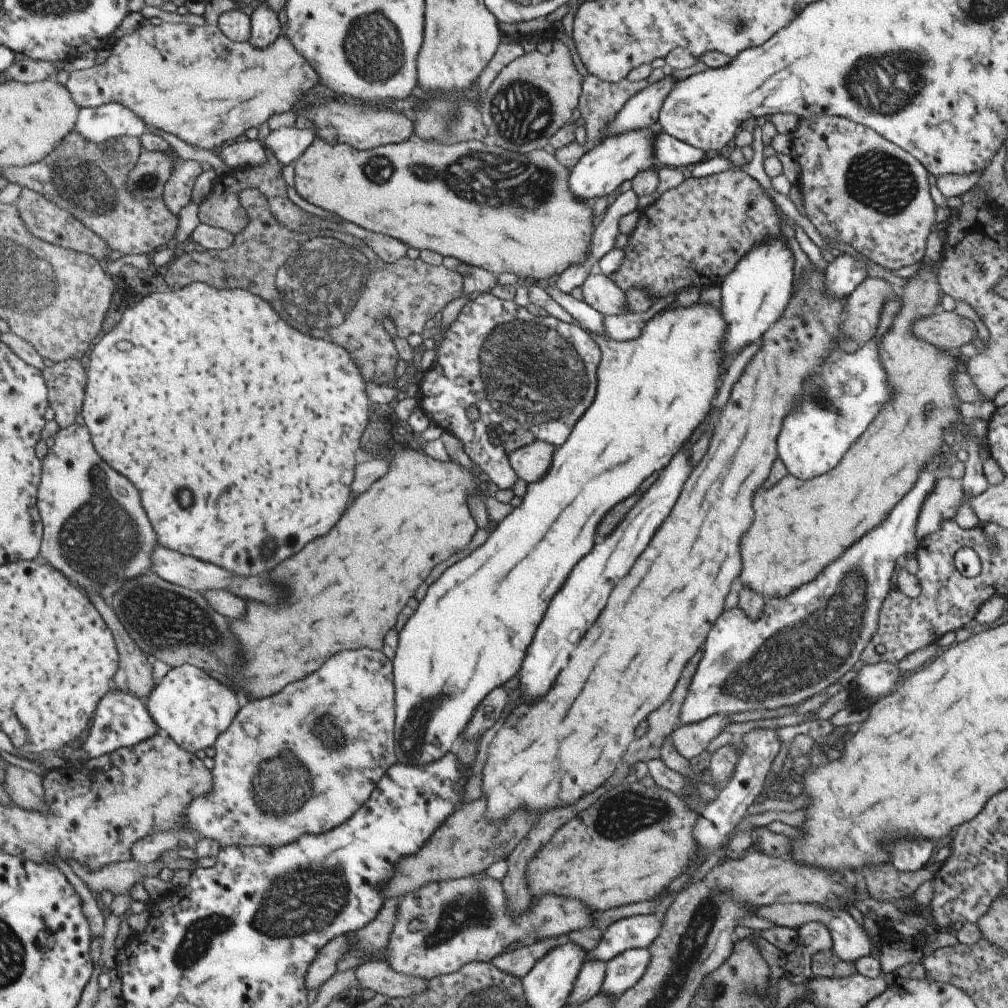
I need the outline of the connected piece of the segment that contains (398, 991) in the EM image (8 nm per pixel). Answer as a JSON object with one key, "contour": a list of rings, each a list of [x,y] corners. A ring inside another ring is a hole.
{"contour":[[[384,960],[358,965],[354,974],[362,989],[374,990],[387,997],[407,997],[428,988],[429,981],[406,974],[398,974]]]}

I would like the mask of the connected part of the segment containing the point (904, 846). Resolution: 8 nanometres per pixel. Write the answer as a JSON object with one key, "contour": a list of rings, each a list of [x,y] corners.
{"contour":[[[932,841],[900,842],[892,844],[891,864],[902,873],[914,873],[928,866],[934,844]]]}

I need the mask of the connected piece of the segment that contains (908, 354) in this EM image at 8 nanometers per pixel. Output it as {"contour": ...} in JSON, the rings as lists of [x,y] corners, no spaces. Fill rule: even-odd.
{"contour":[[[923,259],[920,269],[914,275],[910,276],[904,288],[900,289],[899,299],[902,300],[902,306],[900,306],[900,310],[896,312],[890,330],[888,330],[888,332],[878,340],[878,344],[876,344],[880,364],[884,366],[884,370],[886,370],[886,374],[888,374],[888,386],[890,386],[890,390],[894,392],[892,398],[880,408],[880,412],[878,412],[876,418],[871,422],[871,425],[868,426],[862,433],[862,436],[852,444],[850,450],[844,454],[844,458],[840,460],[840,464],[838,464],[836,468],[820,476],[806,480],[806,482],[802,482],[799,478],[794,478],[791,474],[786,473],[786,476],[784,476],[780,482],[776,482],[772,488],[764,490],[764,492],[758,490],[758,492],[754,494],[754,500],[752,500],[752,502],[754,502],[754,524],[748,528],[746,534],[742,534],[742,540],[740,540],[740,554],[742,554],[740,582],[742,582],[742,586],[746,586],[746,588],[750,588],[750,590],[754,590],[754,592],[758,592],[758,594],[762,594],[762,596],[768,596],[768,598],[784,598],[784,596],[788,596],[790,592],[794,592],[796,588],[800,588],[802,584],[806,584],[806,582],[810,582],[810,580],[815,580],[816,576],[818,576],[828,564],[832,564],[852,542],[856,542],[858,538],[862,538],[868,530],[872,532],[874,528],[878,528],[878,526],[886,520],[886,516],[894,510],[894,506],[914,488],[918,474],[920,474],[927,465],[930,465],[930,462],[932,462],[935,456],[938,456],[938,452],[940,452],[940,448],[944,444],[944,431],[949,430],[952,432],[953,425],[960,423],[961,418],[959,415],[962,416],[962,414],[960,414],[958,404],[962,403],[962,400],[958,398],[957,373],[954,371],[959,363],[958,357],[952,356],[949,354],[948,350],[940,350],[940,348],[936,348],[934,344],[930,344],[930,342],[926,342],[926,340],[920,340],[920,338],[916,338],[916,336],[912,334],[912,322],[914,322],[914,320],[930,318],[932,314],[936,314],[938,309],[941,309],[940,304],[944,292],[940,290],[938,272],[935,272],[932,263],[930,259]]]}

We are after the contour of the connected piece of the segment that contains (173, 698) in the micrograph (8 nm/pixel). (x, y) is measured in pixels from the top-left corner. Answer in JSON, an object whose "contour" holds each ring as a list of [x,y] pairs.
{"contour":[[[184,664],[179,667],[171,667],[167,674],[160,680],[154,690],[150,692],[150,696],[144,700],[152,720],[156,722],[156,726],[161,729],[166,735],[188,752],[196,754],[198,750],[205,750],[210,746],[216,744],[218,736],[222,732],[226,732],[236,714],[238,714],[239,707],[242,704],[242,696],[236,692],[232,692],[228,686],[222,684],[217,679],[211,677],[206,671],[192,666],[192,664]]]}

